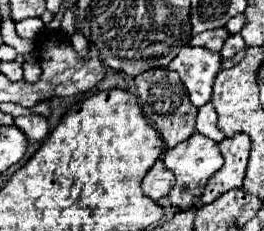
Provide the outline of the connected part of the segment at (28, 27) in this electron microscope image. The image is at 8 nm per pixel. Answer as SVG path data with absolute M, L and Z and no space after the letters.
M36 18L22 20L22 22L16 24L16 32L18 32L22 38L28 38L28 40L34 40L42 28L44 28L42 20L36 20Z

